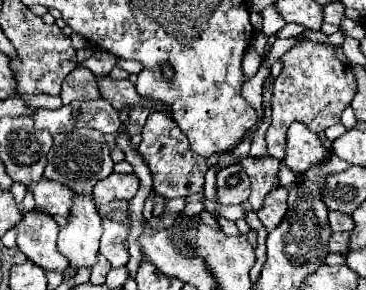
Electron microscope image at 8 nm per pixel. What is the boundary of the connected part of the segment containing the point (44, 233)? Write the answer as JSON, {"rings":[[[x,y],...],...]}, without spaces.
{"rings":[[[31,210],[23,214],[23,220],[17,224],[17,228],[17,246],[31,262],[41,266],[43,270],[57,272],[63,272],[69,266],[67,258],[57,252],[59,226],[53,216],[45,216],[45,212]]]}

